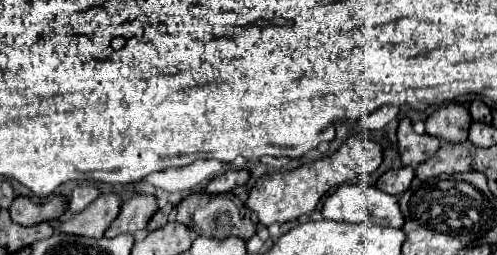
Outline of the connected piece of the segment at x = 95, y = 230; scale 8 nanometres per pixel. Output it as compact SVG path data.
M103 193L81 213L67 219L59 227L59 231L85 237L103 237L107 227L119 215L119 209L121 209L121 197L117 193Z

